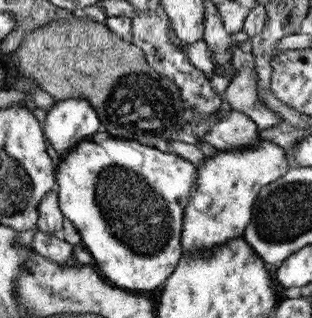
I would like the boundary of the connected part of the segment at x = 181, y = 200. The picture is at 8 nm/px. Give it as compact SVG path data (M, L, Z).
M69 98L66 100L56 100L51 110L48 111L46 119L42 122L42 128L45 130L46 138L52 144L60 161L57 165L58 176L56 190L58 192L59 207L63 215L71 222L79 234L81 234L81 243L85 245L93 257L93 265L97 267L100 274L113 286L131 291L152 291L174 273L179 261L182 260L184 252L181 246L181 231L183 231L183 213L189 193L193 193L191 185L195 185L198 179L198 167L194 162L187 161L186 158L179 157L171 151L161 152L152 144L143 144L140 141L124 140L113 137L105 131L101 131L102 118L98 116L97 110L91 105L87 98Z

